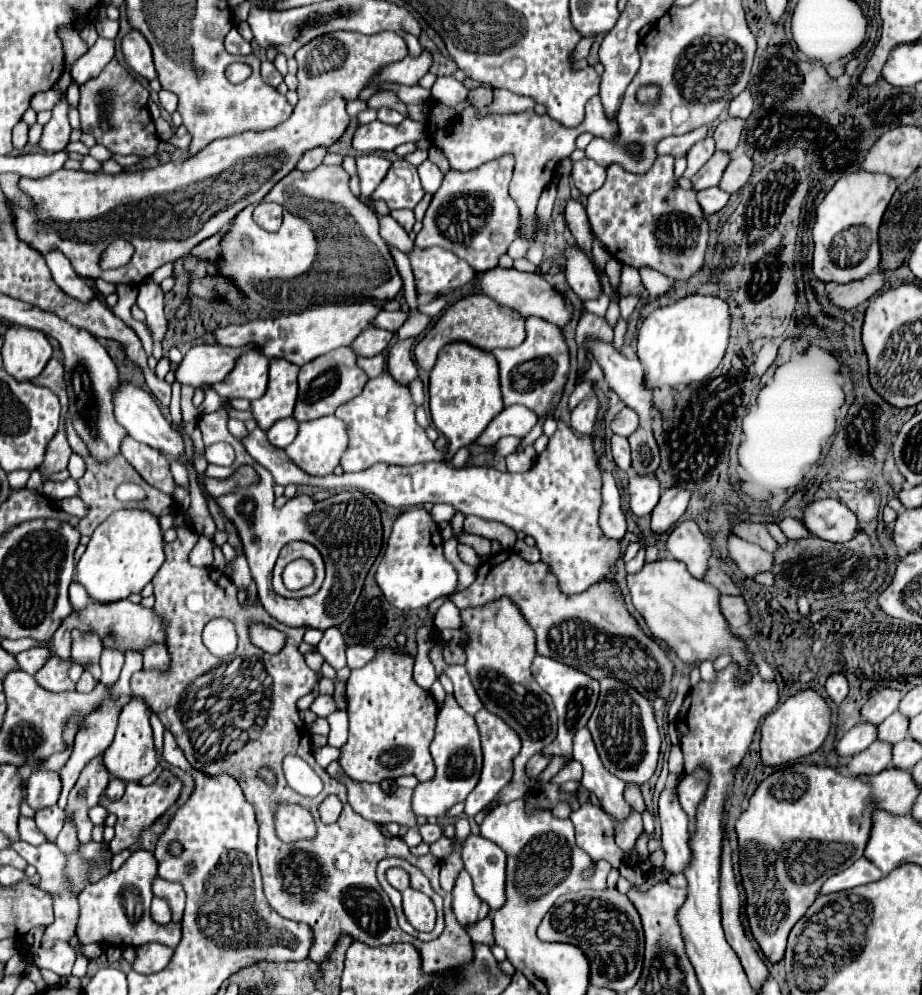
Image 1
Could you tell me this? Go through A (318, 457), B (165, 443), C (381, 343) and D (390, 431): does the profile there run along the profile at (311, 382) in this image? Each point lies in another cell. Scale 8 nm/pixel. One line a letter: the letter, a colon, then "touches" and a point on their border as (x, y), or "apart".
A: touches (317, 418)
B: apart
C: touches (354, 350)
D: touches (354, 397)

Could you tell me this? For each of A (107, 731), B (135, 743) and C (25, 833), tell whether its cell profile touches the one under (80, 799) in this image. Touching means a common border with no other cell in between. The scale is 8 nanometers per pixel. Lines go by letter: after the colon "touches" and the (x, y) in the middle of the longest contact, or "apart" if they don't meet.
A: touches (78, 777)
B: touches (105, 767)
C: apart

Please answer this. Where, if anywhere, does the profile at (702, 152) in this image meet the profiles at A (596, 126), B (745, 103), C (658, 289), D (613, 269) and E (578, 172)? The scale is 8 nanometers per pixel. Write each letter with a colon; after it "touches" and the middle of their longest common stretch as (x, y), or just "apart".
A: apart
B: apart
C: apart
D: apart
E: apart

